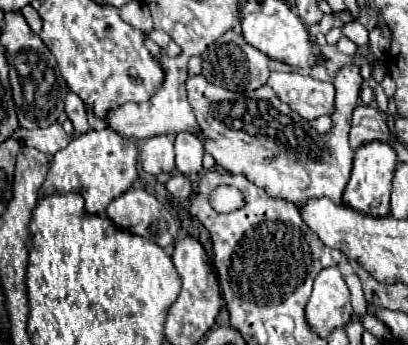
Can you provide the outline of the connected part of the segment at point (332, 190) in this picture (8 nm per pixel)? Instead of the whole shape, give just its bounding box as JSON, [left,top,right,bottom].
[186,65,362,207]

